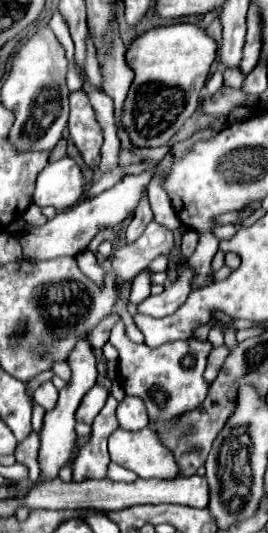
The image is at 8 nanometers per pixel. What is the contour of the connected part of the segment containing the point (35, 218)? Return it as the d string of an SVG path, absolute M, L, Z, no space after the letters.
M31 204L31 208L27 208L27 212L23 214L23 218L25 218L25 222L29 222L31 226L41 226L41 224L47 222L47 218L41 214L41 210L39 210L35 204Z

